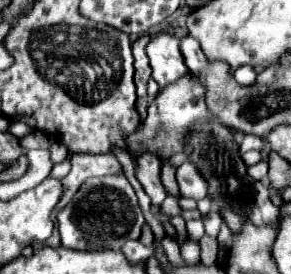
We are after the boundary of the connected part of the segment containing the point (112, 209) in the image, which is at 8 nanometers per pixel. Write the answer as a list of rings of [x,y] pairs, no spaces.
[[[123,173],[103,175],[87,179],[73,199],[57,213],[61,245],[79,251],[99,251],[99,249],[121,249],[125,241],[139,239],[145,225],[143,211],[137,203],[135,191]]]

